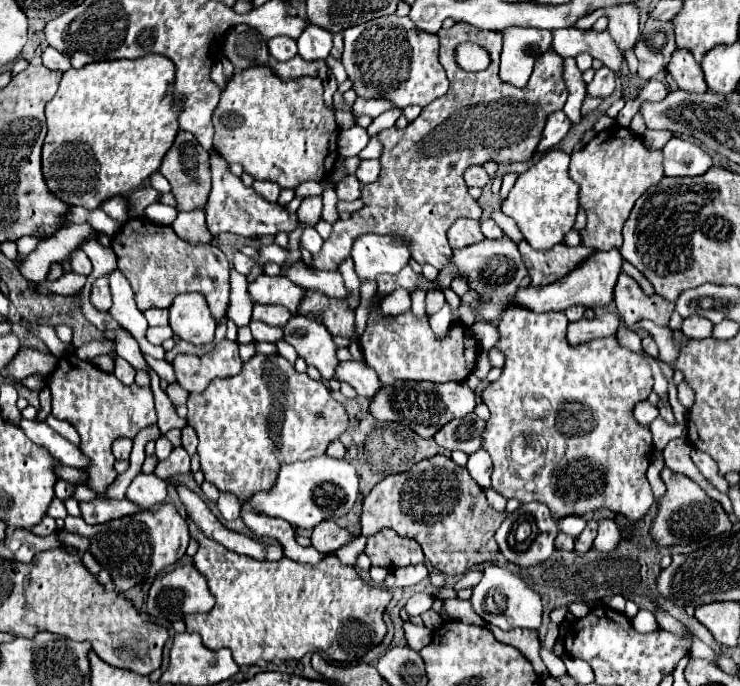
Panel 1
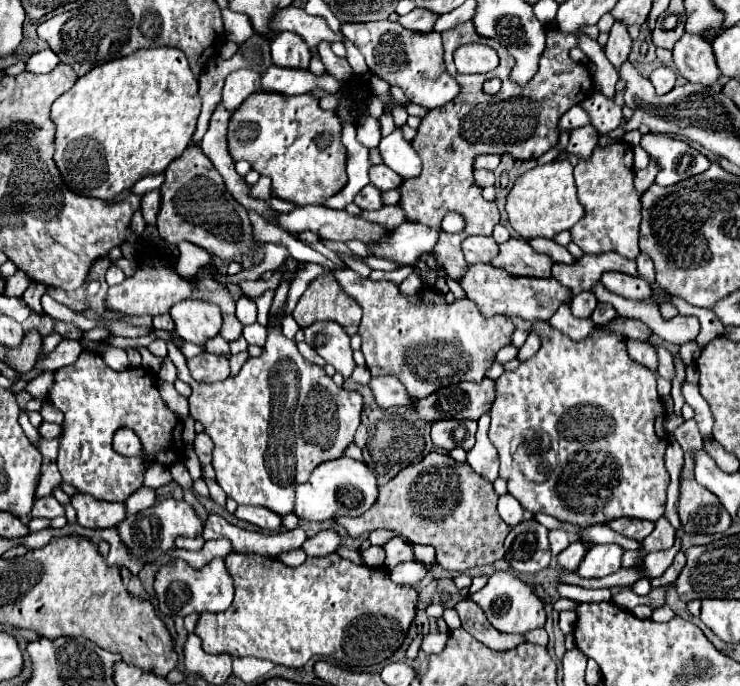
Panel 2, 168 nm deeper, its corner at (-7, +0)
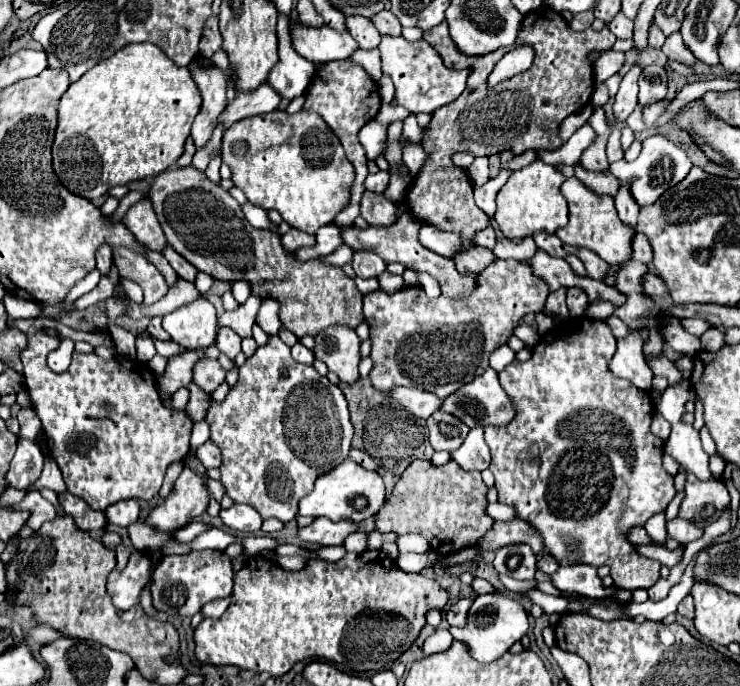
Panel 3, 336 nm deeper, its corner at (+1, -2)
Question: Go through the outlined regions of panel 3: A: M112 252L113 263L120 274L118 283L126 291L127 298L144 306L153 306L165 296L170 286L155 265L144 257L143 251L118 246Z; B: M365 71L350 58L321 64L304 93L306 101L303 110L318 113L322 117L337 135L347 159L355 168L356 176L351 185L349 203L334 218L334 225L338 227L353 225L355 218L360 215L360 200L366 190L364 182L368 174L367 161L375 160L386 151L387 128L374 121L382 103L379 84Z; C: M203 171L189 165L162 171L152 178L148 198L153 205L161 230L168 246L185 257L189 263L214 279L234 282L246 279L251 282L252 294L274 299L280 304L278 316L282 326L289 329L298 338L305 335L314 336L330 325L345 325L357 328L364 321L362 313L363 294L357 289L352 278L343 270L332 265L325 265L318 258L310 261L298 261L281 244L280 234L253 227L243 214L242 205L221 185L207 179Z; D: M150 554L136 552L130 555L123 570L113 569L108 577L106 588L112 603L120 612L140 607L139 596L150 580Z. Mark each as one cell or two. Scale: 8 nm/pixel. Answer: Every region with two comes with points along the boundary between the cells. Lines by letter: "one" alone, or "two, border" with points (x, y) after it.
A: two, border (120, 276), (133, 280), (142, 289), (142, 302)
B: two, border (373, 120), (369, 120), (357, 133), (358, 140), (364, 148), (365, 156), (368, 159)
C: one
D: one

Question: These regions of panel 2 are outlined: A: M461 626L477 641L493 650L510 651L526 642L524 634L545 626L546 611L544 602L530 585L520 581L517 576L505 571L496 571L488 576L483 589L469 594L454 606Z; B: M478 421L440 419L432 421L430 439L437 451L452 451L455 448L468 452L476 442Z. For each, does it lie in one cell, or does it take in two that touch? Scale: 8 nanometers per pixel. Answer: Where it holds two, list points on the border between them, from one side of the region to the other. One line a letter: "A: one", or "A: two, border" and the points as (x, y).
A: two, border (467, 598), (470, 598), (482, 610), (486, 618), (500, 632), (523, 634)
B: one

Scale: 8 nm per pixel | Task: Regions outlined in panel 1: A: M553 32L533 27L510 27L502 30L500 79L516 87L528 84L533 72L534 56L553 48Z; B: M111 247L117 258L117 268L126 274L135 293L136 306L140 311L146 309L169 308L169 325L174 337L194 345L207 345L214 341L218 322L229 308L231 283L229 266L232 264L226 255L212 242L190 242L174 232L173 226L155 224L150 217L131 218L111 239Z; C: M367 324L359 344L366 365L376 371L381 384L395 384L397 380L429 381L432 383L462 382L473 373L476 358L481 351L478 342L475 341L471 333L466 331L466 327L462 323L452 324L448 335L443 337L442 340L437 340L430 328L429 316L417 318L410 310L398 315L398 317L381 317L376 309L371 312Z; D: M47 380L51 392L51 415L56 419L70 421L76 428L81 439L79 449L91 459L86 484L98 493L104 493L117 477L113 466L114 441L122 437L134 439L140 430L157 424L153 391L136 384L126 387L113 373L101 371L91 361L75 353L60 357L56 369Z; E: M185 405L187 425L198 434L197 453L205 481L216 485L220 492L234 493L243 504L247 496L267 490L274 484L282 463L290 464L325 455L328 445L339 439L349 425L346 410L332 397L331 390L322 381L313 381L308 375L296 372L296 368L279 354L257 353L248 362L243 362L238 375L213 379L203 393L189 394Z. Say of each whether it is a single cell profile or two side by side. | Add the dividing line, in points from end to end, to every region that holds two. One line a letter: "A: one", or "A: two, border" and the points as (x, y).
A: one
B: two, border (169, 307), (181, 292), (199, 292), (205, 298), (209, 311), (217, 322)
C: one
D: one
E: one

